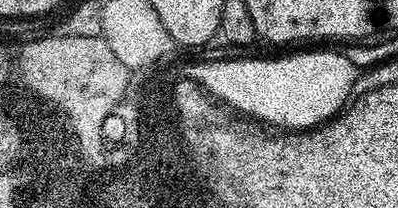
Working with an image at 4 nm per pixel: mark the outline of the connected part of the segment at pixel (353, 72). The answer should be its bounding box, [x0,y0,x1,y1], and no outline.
[188,51,360,125]

